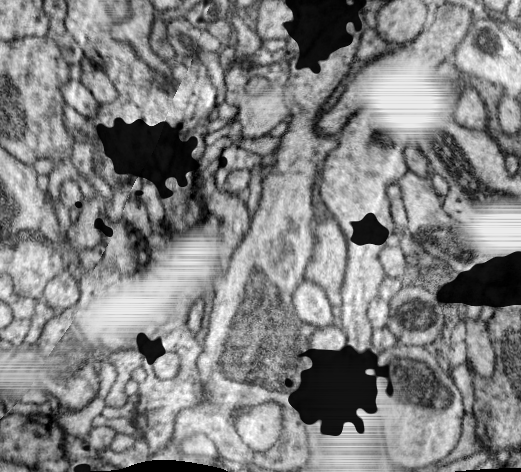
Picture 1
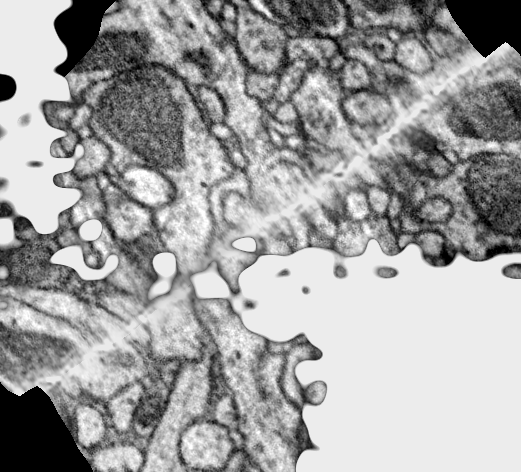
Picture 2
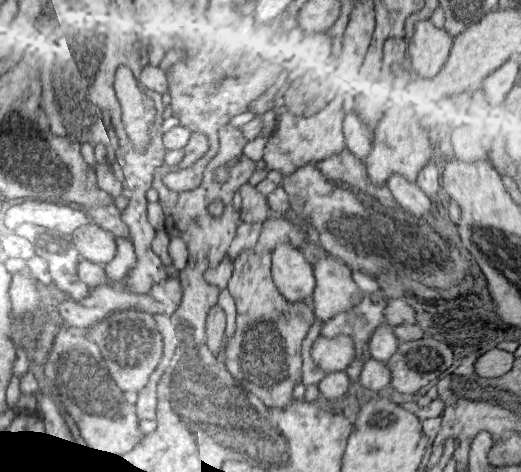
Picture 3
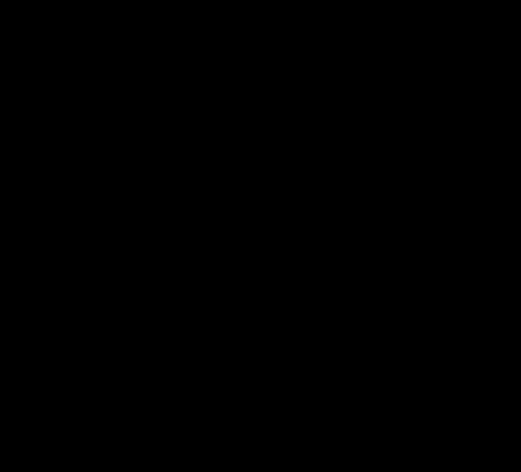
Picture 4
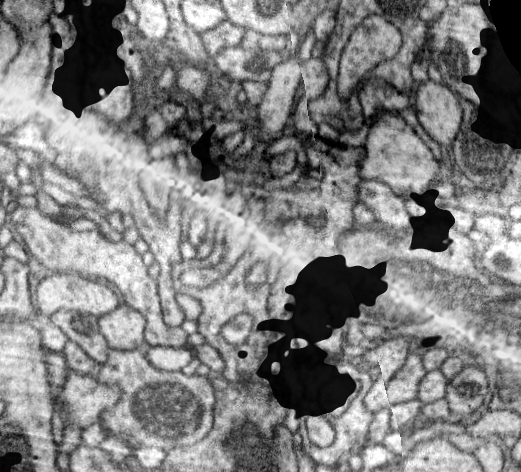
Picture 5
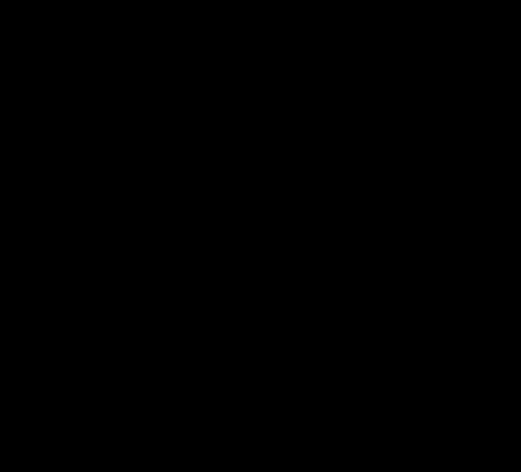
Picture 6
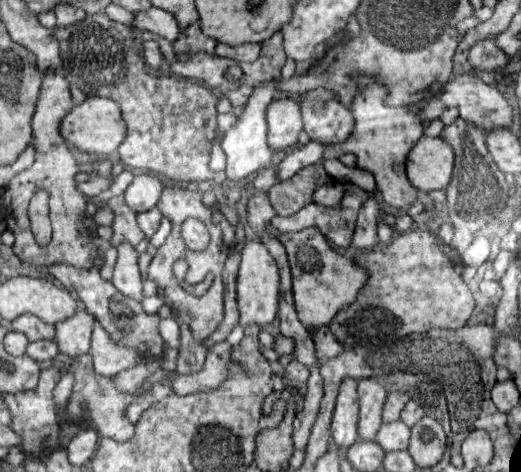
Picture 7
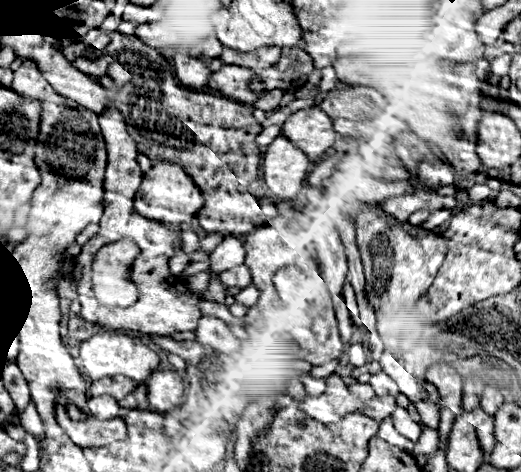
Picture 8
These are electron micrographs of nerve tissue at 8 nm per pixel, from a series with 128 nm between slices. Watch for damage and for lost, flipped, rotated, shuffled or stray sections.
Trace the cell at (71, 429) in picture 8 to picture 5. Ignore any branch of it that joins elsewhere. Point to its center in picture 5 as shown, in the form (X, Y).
(82, 397)

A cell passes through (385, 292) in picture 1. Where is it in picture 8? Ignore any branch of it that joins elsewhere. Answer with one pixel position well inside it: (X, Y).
(492, 396)

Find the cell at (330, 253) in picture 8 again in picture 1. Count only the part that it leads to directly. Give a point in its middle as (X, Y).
(312, 306)

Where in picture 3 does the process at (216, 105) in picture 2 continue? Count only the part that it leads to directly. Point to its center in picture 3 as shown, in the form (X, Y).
(217, 321)

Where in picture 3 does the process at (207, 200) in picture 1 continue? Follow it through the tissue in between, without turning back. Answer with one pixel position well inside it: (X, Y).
(255, 209)

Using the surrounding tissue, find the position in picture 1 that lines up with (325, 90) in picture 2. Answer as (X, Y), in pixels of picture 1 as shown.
(111, 286)

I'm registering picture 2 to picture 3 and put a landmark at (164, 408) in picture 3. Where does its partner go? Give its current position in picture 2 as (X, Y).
(203, 30)

